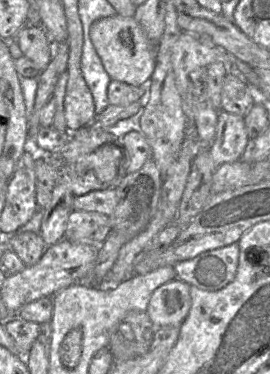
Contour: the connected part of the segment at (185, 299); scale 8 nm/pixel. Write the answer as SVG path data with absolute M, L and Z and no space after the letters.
M176 278L156 290L144 311L155 327L180 325L191 307L189 284Z

